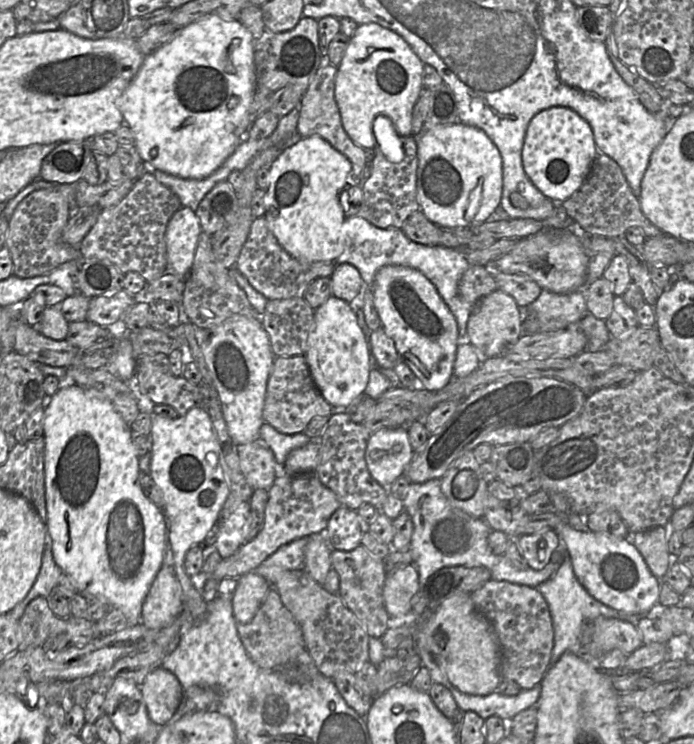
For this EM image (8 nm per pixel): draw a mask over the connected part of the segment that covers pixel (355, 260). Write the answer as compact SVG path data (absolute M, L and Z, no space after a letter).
M356 215L345 219L343 223L344 250L335 260L335 264L349 263L355 266L370 287L373 287L377 272L384 266L402 265L423 273L436 287L439 295L454 315L460 341L466 340L467 323L474 306L465 302L458 291L458 283L470 266L465 253L442 245L424 245L410 240L401 228L381 229L365 218Z

